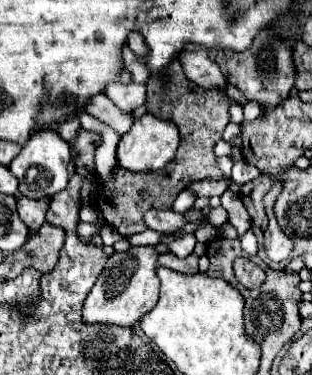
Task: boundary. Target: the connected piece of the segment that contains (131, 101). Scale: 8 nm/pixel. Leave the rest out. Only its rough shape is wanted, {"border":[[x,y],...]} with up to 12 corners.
{"border":[[109,83],[104,95],[125,113],[145,103],[146,85]]}

